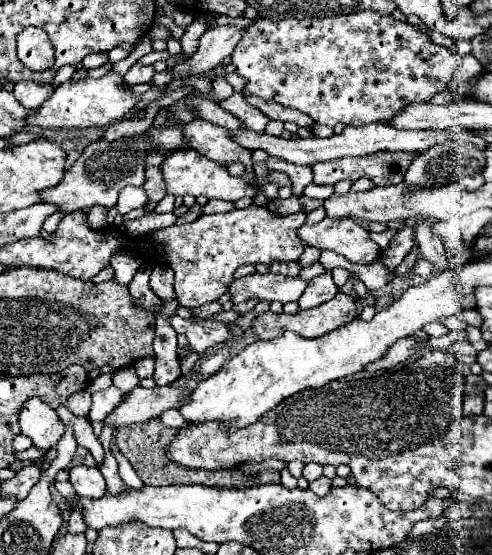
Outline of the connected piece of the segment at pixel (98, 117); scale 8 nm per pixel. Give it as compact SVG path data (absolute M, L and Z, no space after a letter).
M108 72L106 76L94 80L68 80L56 88L52 98L44 102L40 108L36 108L26 118L26 126L34 128L88 128L88 126L108 126L114 120L120 120L124 114L128 114L136 104L138 96L126 90L126 84L122 76Z

